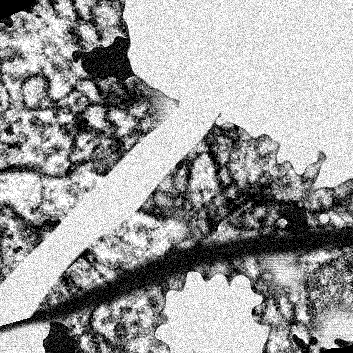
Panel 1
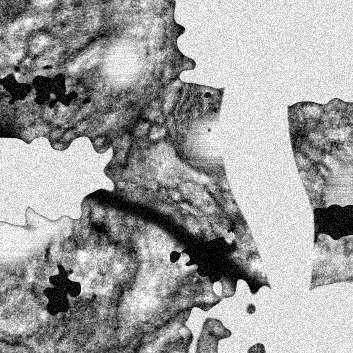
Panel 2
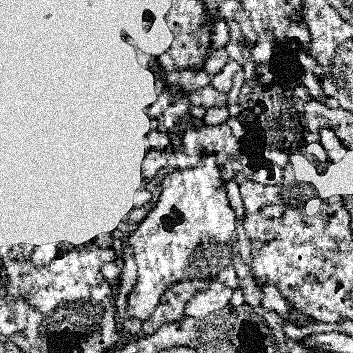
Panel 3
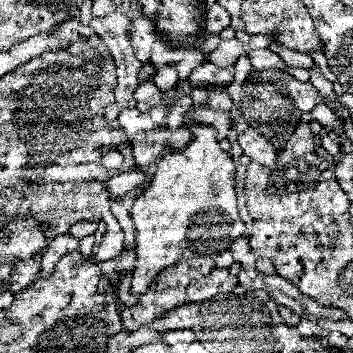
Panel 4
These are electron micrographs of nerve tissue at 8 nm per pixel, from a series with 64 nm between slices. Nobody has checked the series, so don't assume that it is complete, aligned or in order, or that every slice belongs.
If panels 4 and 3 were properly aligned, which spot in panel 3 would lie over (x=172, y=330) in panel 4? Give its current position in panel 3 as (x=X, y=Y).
(x=173, y=346)

